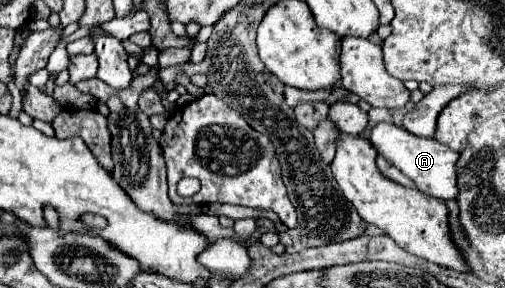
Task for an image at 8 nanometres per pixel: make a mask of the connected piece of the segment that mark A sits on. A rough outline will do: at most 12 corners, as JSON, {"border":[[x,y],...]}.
{"border":[[395,124],[371,144],[433,198],[455,200],[457,152]]}

